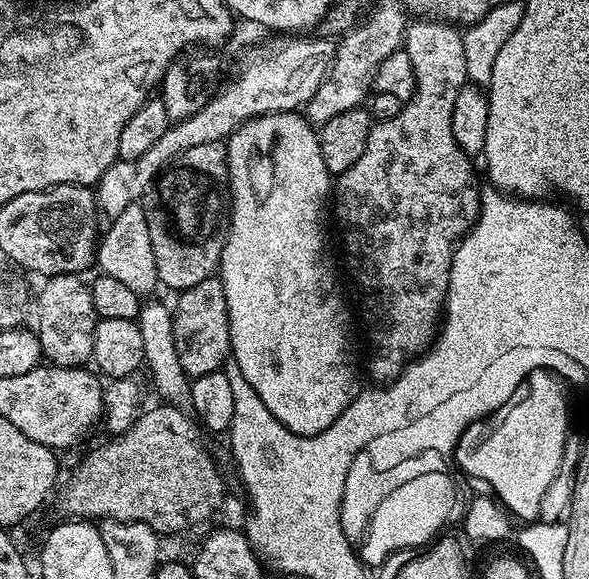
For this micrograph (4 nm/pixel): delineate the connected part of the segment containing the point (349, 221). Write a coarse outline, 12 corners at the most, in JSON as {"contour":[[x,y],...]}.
{"contour":[[417,17],[417,84],[335,179],[388,384],[433,346],[481,211],[451,129],[462,32]]}

